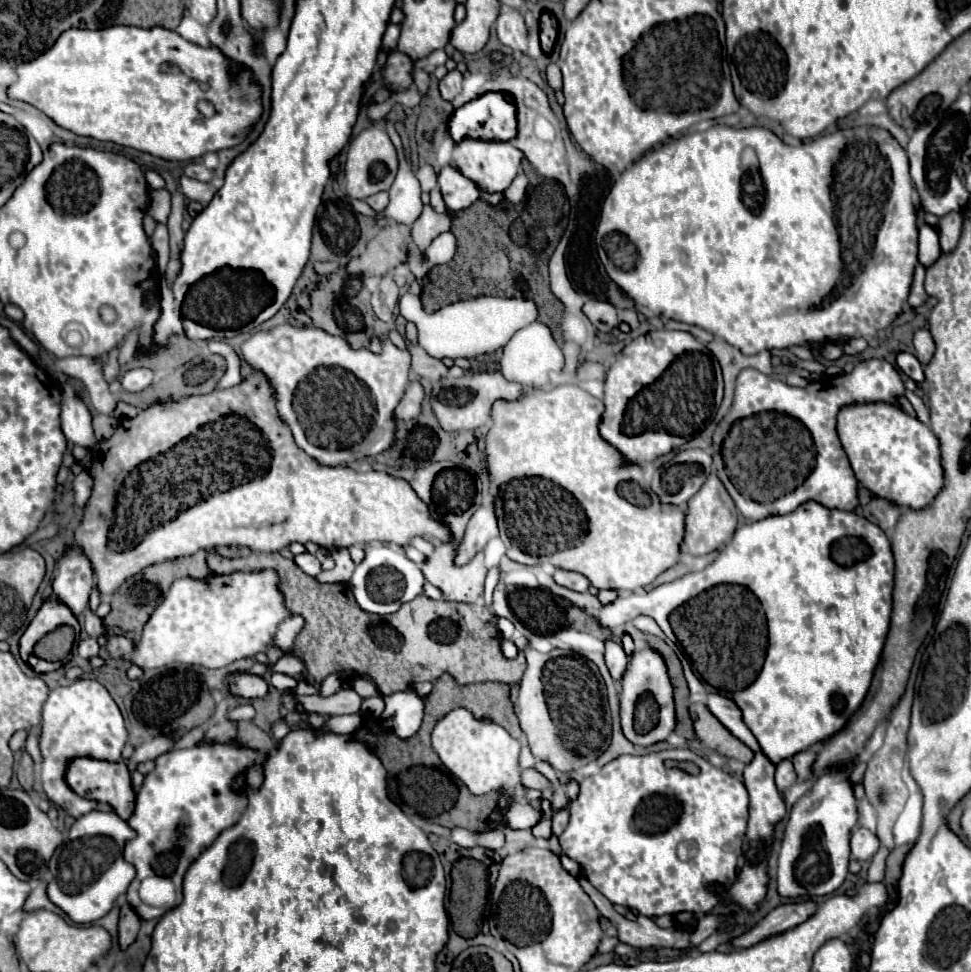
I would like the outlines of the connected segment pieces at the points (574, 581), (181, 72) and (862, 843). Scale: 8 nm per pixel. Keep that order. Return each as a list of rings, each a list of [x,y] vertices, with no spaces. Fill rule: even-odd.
[[[557,569],[555,571],[555,581],[567,589],[573,589],[573,591],[579,591],[579,593],[585,593],[589,589],[589,581],[579,575],[579,573],[571,573],[571,571],[565,571],[565,569]]]
[[[115,25],[99,31],[67,29],[55,41],[53,49],[17,65],[15,73],[17,79],[7,85],[9,99],[37,107],[59,127],[75,135],[111,141],[171,161],[187,161],[209,151],[237,145],[261,115],[259,87],[249,75],[241,75],[233,81],[227,61],[217,47],[195,45],[163,27],[141,29]]]
[[[857,827],[853,833],[851,833],[851,855],[857,859],[857,861],[867,861],[871,859],[879,849],[879,837],[865,829],[865,827]]]

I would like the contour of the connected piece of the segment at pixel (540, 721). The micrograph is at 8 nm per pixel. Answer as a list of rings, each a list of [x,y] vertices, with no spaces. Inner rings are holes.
[[[527,649],[525,655],[527,669],[523,679],[511,687],[511,701],[535,759],[549,763],[561,773],[569,773],[597,759],[597,749],[605,751],[611,741],[607,689],[597,665],[563,649],[549,653]]]

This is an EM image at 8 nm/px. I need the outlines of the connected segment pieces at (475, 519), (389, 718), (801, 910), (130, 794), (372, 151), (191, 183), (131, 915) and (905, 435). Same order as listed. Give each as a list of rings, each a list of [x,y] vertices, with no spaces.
[[[493,503],[481,505],[479,511],[471,517],[463,539],[455,547],[455,565],[469,563],[475,557],[475,553],[479,553],[497,535],[499,535],[499,529],[497,529]]]
[[[415,687],[385,697],[385,711],[381,715],[383,727],[399,739],[409,739],[419,731],[423,719],[423,699]]]
[[[801,901],[801,903],[781,905],[781,907],[773,909],[761,923],[757,923],[747,935],[731,939],[731,943],[737,949],[751,947],[751,945],[759,943],[761,939],[767,939],[771,935],[783,933],[787,929],[793,929],[793,927],[805,923],[815,911],[817,911],[817,903],[815,901]]]
[[[75,757],[67,765],[65,781],[77,795],[109,803],[115,809],[115,813],[123,819],[127,819],[133,811],[135,791],[131,787],[131,777],[129,777],[129,769],[127,769],[125,761],[97,761],[91,757]]]
[[[373,125],[363,129],[357,137],[353,137],[345,161],[345,191],[349,197],[365,199],[373,193],[387,191],[395,179],[395,173],[397,173],[397,153],[383,127]]]
[[[185,175],[181,177],[179,187],[181,187],[181,191],[185,193],[187,199],[191,199],[191,201],[199,201],[201,205],[207,205],[207,203],[213,199],[215,191],[217,191],[211,183],[203,183],[203,181],[185,177]]]
[[[123,905],[119,915],[119,949],[121,951],[125,951],[135,941],[139,925],[141,925],[141,919],[137,917],[137,913],[129,905]]]
[[[853,403],[837,415],[837,435],[849,457],[857,481],[873,495],[893,505],[925,509],[945,485],[941,443],[929,425],[891,403]]]

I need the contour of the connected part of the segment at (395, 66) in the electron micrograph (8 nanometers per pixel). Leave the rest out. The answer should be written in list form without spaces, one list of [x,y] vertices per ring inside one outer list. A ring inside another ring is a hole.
[[[393,51],[389,53],[387,57],[387,67],[385,67],[385,83],[391,85],[393,89],[407,89],[411,85],[411,77],[409,77],[409,71],[411,71],[411,59],[405,57],[403,53],[399,51]]]

